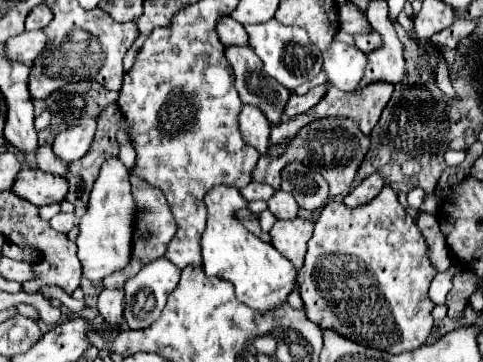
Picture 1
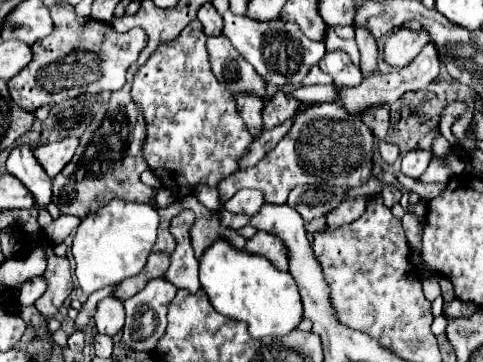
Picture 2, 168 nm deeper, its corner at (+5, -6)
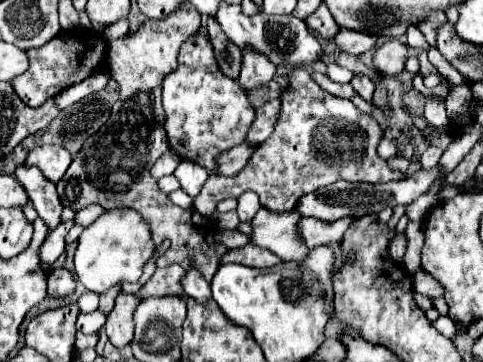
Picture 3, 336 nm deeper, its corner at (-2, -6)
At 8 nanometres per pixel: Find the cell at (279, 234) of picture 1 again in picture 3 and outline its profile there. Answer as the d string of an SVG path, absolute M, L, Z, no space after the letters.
M247 243L247 247L227 251L221 263L241 263L247 267L273 267L273 265L281 265L283 261L275 253L255 247L255 243Z

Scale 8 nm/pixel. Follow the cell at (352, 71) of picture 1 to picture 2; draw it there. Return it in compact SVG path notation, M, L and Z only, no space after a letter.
M330 51L330 53L326 53L326 57L320 61L320 69L326 71L334 79L334 85L356 87L364 79L364 75L360 73L358 65L354 65L348 59L348 55L344 55L344 51Z

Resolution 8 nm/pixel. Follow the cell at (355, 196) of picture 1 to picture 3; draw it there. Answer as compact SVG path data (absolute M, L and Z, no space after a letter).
M303 217L299 221L303 239L307 243L309 249L313 249L315 245L327 245L327 243L341 243L341 237L345 233L345 229L351 225L353 219L339 219L339 221L319 221L319 219L311 219L311 217Z

